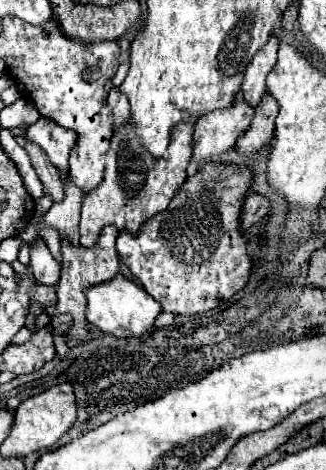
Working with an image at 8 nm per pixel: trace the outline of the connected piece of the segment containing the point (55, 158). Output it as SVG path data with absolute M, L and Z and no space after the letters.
M41 116L35 124L27 128L27 138L41 146L41 150L49 156L51 164L57 170L63 170L63 172L69 170L69 164L67 164L69 152L77 140L77 134L73 130L67 130L57 122L53 122L51 118Z

